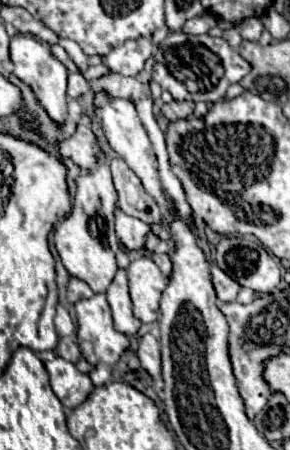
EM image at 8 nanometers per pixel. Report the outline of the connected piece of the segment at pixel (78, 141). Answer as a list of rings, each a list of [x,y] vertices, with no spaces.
[[[80,125],[76,135],[66,139],[64,143],[60,143],[60,155],[70,157],[76,165],[86,167],[86,169],[96,165],[98,151],[100,151],[100,145],[96,141],[96,135],[86,125]]]

